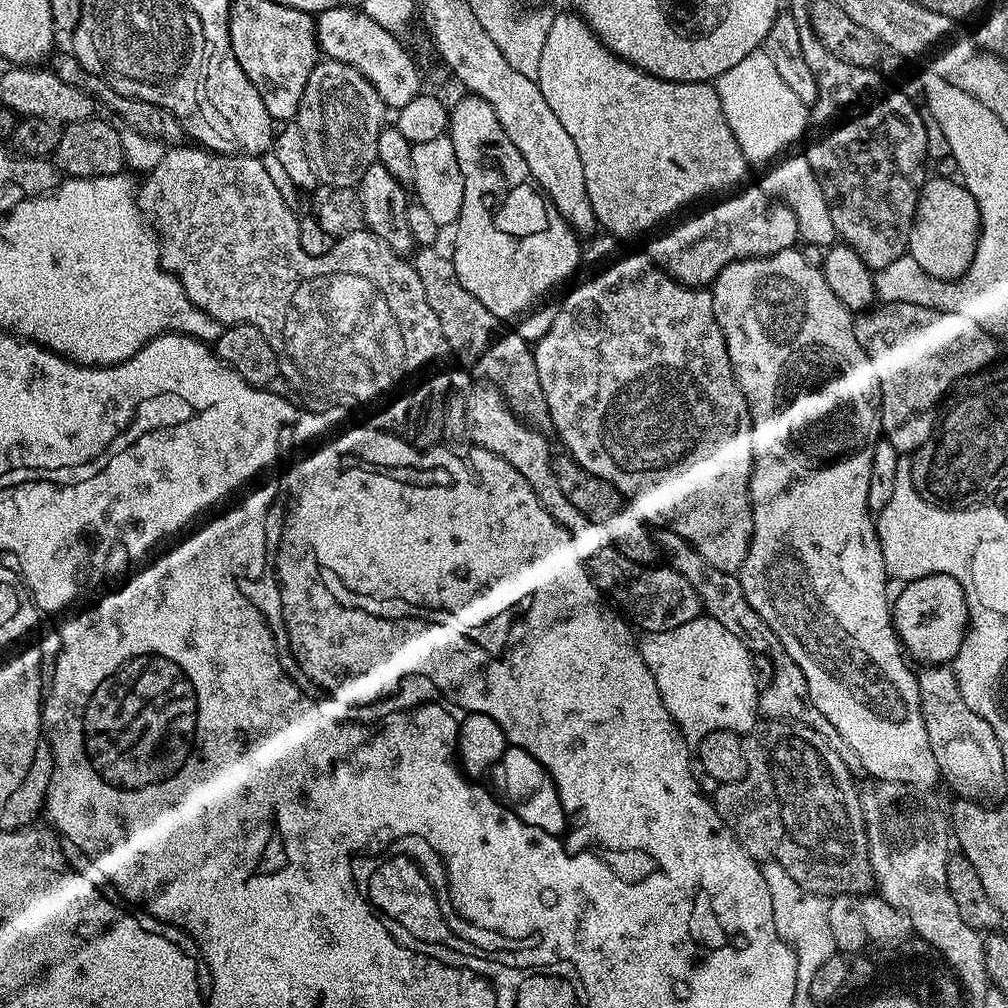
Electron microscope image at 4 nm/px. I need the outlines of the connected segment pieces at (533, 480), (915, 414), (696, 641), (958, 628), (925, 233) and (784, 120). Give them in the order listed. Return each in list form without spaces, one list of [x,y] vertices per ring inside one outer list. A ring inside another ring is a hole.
[[[484,387],[488,388],[482,389],[481,392],[479,389],[472,401],[471,443],[475,447],[485,448],[498,454],[498,458],[506,458],[506,462],[510,462],[510,466],[514,466],[514,470],[518,470],[518,474],[522,474],[522,478],[526,478],[526,482],[530,482],[530,490],[534,490],[534,494],[538,494],[544,509],[568,531],[572,545],[576,547],[576,551],[580,553],[581,557],[590,558],[594,554],[598,554],[598,550],[605,547],[606,544],[601,525],[597,521],[595,524],[589,513],[578,510],[578,506],[574,506],[566,498],[566,494],[562,494],[562,490],[558,486],[558,478],[554,478],[552,469],[554,452],[553,449],[548,449],[547,439],[549,437],[543,432],[536,431],[531,424],[524,423],[508,407],[499,388]]]
[[[910,302],[881,303],[857,315],[855,322],[858,342],[866,350],[870,362],[874,362],[874,370],[878,370],[880,431],[883,439],[888,440],[898,453],[919,453],[925,442],[932,437],[932,430],[938,423],[936,407],[939,406],[940,399],[953,391],[952,384],[959,385],[968,378],[963,376],[982,371],[995,358],[997,337],[987,328],[978,326],[974,318],[965,318],[957,312],[939,312],[937,308],[927,308]]]
[[[701,614],[690,622],[682,622],[682,626],[674,626],[670,630],[650,632],[639,641],[638,647],[650,674],[654,674],[654,682],[658,682],[658,690],[662,694],[662,702],[666,710],[674,718],[684,739],[689,745],[699,745],[706,734],[714,730],[730,730],[747,734],[758,723],[758,673],[754,667],[753,653],[749,652],[740,637],[730,634],[722,622],[707,614]]]
[[[930,574],[926,578],[909,580],[903,585],[900,593],[895,593],[892,609],[892,626],[896,629],[896,637],[899,638],[903,651],[913,661],[921,660],[924,666],[948,666],[955,660],[956,654],[962,646],[964,634],[968,629],[968,610],[966,594],[962,586],[954,578],[946,574]]]
[[[929,175],[925,179],[922,190],[920,191],[920,201],[916,203],[916,218],[912,222],[912,229],[910,230],[910,238],[908,239],[907,255],[914,258],[914,262],[918,262],[918,266],[922,266],[922,270],[926,270],[926,274],[930,274],[939,280],[957,281],[968,275],[973,262],[976,260],[976,247],[980,241],[980,211],[978,210],[978,202],[974,198],[974,194],[970,194],[970,190],[965,188],[959,179],[947,180],[944,176]]]
[[[763,50],[746,54],[738,66],[730,66],[726,74],[716,77],[714,87],[722,114],[726,114],[726,122],[749,165],[768,164],[778,159],[791,144],[799,145],[805,139],[809,109],[802,98],[782,82],[782,74],[778,74],[774,62],[770,62]]]

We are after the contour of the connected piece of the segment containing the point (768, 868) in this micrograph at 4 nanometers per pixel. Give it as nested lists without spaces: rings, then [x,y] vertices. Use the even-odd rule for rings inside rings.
[[[775,862],[765,863],[760,873],[762,878],[766,878],[766,890],[770,890],[770,906],[774,910],[776,932],[792,947],[792,953],[796,956],[796,983],[805,985],[837,949],[830,934],[825,897],[816,896],[798,886],[798,882],[794,882],[794,878],[790,878],[790,874],[786,874],[786,870],[782,870],[782,866]]]

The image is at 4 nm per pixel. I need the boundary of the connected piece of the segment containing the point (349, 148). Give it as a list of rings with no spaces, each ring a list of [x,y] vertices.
[[[327,58],[317,63],[306,82],[294,123],[301,128],[309,161],[321,185],[329,188],[359,185],[362,174],[377,163],[378,138],[390,112],[379,98],[364,100],[364,88],[366,92],[366,81],[357,68]]]

